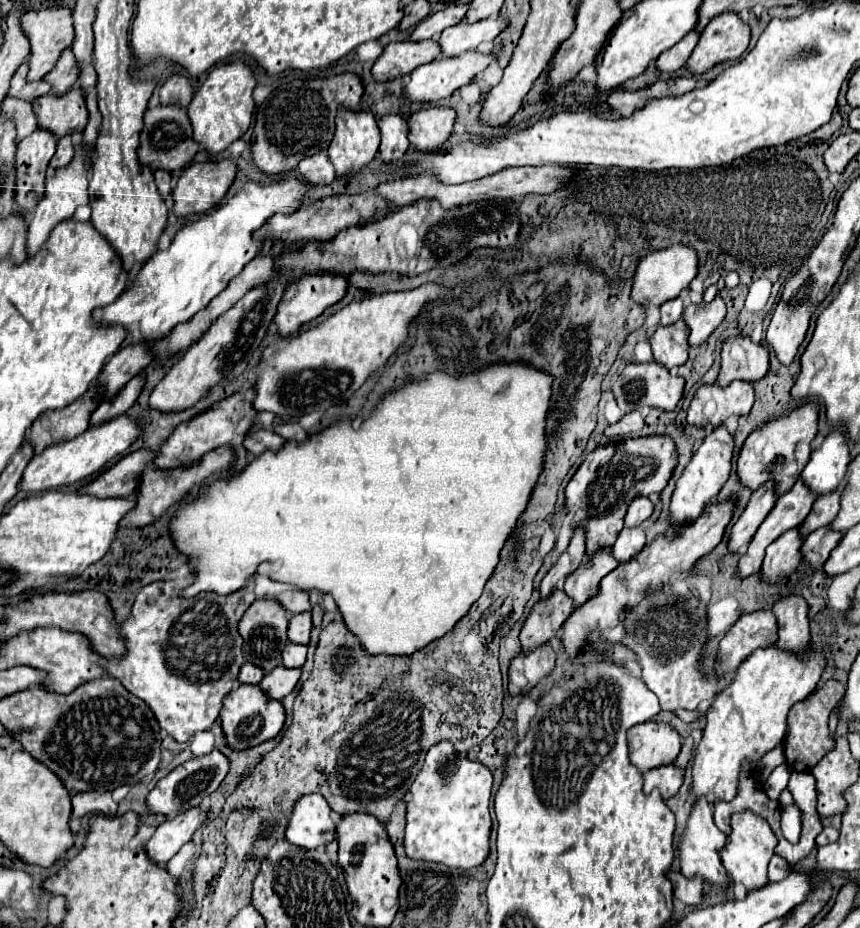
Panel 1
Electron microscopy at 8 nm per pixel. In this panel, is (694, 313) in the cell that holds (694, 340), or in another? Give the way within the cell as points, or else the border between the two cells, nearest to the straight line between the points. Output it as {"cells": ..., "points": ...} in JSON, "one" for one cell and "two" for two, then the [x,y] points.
{"cells":"one","points":[[697,327]]}

